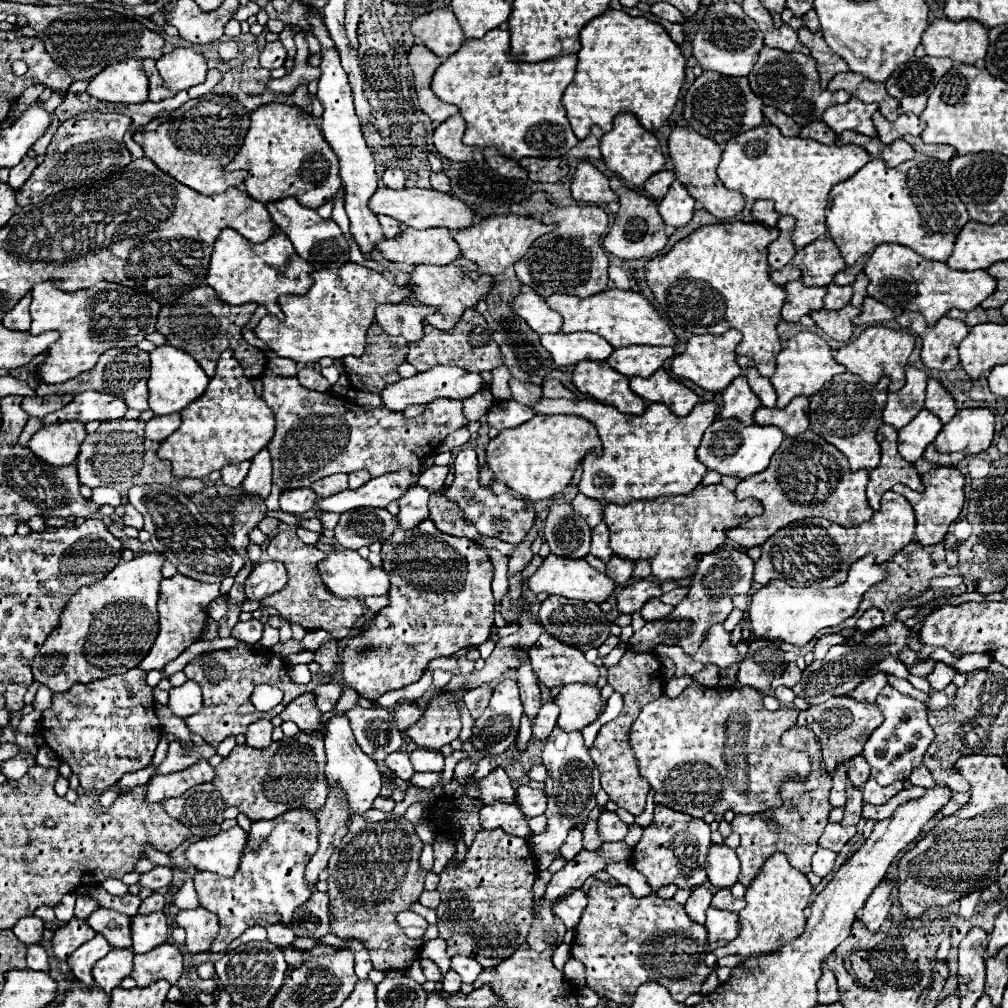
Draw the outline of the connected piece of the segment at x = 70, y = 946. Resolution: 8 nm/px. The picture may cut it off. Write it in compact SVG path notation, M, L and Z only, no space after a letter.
M72 918L68 924L54 930L52 938L52 952L60 962L66 962L66 958L84 942L94 938L94 930L88 926L86 920Z

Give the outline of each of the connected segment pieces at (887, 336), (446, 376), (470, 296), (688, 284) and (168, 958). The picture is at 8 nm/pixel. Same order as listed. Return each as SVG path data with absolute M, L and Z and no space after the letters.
M868 326L856 340L848 342L836 352L836 362L846 366L848 372L860 376L868 384L876 384L882 376L890 376L890 392L904 386L904 366L914 350L914 336L908 332L892 330L886 326Z
M432 366L426 372L418 372L412 378L400 378L398 382L386 386L380 392L380 398L382 398L384 408L388 408L388 410L404 410L410 404L428 404L428 402L432 402L432 400L436 400L440 396L464 400L464 398L472 396L474 392L478 392L480 386L482 386L480 374L466 372L466 370L458 368L458 366Z
M452 262L448 266L416 264L410 272L408 286L412 288L414 298L420 304L428 304L428 306L436 308L436 312L432 316L428 316L426 322L432 324L434 328L440 328L440 330L452 328L456 324L456 320L460 318L460 312L464 312L466 308L474 308L476 302L480 300L480 296L484 296L488 292L488 288L478 288L478 282L468 278L468 274L460 262Z
M722 222L722 224L708 224L708 226L700 226L698 230L694 230L694 238L678 240L666 254L656 256L656 258L652 258L652 260L646 262L646 282L648 282L648 288L652 290L656 302L660 304L662 314L666 316L666 320L668 320L670 324L674 324L676 328L688 330L688 332L692 332L692 334L722 334L722 332L728 330L728 328L740 330L740 332L744 334L744 338L742 338L742 342L736 346L736 354L738 354L738 356L748 356L748 358L752 358L752 360L756 362L756 370L758 370L762 376L766 376L766 378L770 378L770 376L774 374L776 356L778 356L778 352L782 350L780 338L778 338L778 334L776 334L776 324L780 322L780 308L782 308L782 304L784 304L784 288L778 286L778 284L774 284L774 282L770 282L770 266L768 266L768 260L766 260L768 244L770 244L772 240L776 240L776 238L778 238L778 228L768 228L768 226L760 224L760 222Z
M162 944L146 954L136 954L134 956L134 970L132 978L136 980L138 986L148 986L154 980L168 980L170 984L176 984L182 976L182 966L184 958L178 946L174 944Z

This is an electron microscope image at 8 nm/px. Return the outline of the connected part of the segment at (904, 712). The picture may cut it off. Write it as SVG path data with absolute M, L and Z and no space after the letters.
M884 686L884 690L878 694L876 704L884 714L884 722L872 732L872 736L864 744L862 754L868 760L868 764L872 766L870 776L878 784L888 786L890 782L896 782L896 780L900 780L900 782L908 780L912 770L922 764L922 756L934 740L934 730L930 728L930 724L926 720L928 708L920 700L900 694L892 686Z

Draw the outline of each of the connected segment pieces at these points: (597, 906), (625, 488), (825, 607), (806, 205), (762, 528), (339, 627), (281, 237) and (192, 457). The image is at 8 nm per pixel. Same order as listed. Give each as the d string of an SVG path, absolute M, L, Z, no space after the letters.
M594 880L590 892L588 892L588 906L576 926L576 938L572 942L572 958L580 960L586 968L586 986L594 990L598 996L618 1002L620 1006L630 1006L634 992L644 982L660 982L676 1002L684 1002L690 994L700 992L700 986L704 982L704 976L708 976L710 968L702 960L702 972L700 972L700 954L704 956L708 952L708 940L706 930L702 924L692 922L684 906L676 900L662 900L654 894L646 898L634 898L626 886L610 886L608 882Z
M542 398L542 402L538 402L534 406L536 412L540 414L576 414L576 416L584 416L586 420L590 420L596 430L598 436L602 440L602 454L594 454L594 450L590 454L586 454L586 462L582 462L584 466L584 474L582 480L578 484L580 492L588 498L600 500L600 502L612 502L612 504L630 504L634 500L656 500L660 496L676 496L676 494L688 494L692 492L704 478L706 470L698 458L696 458L696 448L700 446L702 434L704 430L714 422L716 418L716 410L718 406L714 402L698 402L692 412L688 416L676 416L668 410L668 406L656 402L656 404L648 404L644 414L640 416L630 416L630 414L620 414L614 406L596 402L596 400L548 400Z
M872 554L856 560L848 570L848 580L834 588L794 588L786 584L784 580L772 580L768 586L762 586L750 602L750 630L756 638L774 640L780 638L784 642L806 646L820 630L832 628L842 624L848 616L852 616L858 610L858 604L864 596L864 592L880 582L884 578L882 568L872 562Z
M762 124L726 142L718 178L728 190L738 190L748 200L774 200L778 214L788 214L796 220L792 242L796 248L804 248L826 236L824 210L830 188L856 174L868 160L868 152L860 146L826 146L816 140L786 138L774 124Z
M806 430L796 438L786 436L780 444L780 450L776 450L776 454L772 456L768 470L740 480L734 490L736 498L756 498L764 506L764 514L750 518L742 526L726 530L726 536L740 548L750 548L764 544L764 540L768 540L778 528L810 516L820 516L842 526L862 524L874 514L866 500L866 484L868 472L852 472L844 454L840 454L840 450L824 442L824 438L820 438L812 430Z
M286 530L276 534L268 548L268 554L274 554L274 560L280 560L286 570L288 570L288 582L284 586L284 590L280 590L264 598L260 604L266 606L274 606L288 622L298 622L302 628L306 630L316 630L316 628L324 628L328 630L336 640L342 640L350 634L350 628L356 624L356 620L365 613L366 608L360 604L360 600L356 598L338 598L334 596L324 582L320 580L320 574L316 570L316 562L324 560L324 552L320 552L316 546L308 546L304 542L298 540L294 530Z
M224 228L214 242L214 254L210 260L210 268L206 274L208 286L214 288L218 298L226 304L246 304L256 302L264 306L270 314L280 318L278 296L280 294L306 294L312 284L312 264L304 262L290 238L286 234L274 234L262 244L250 244L244 236L240 236L232 228Z
M232 350L222 352L216 376L210 380L206 392L180 414L180 428L162 440L158 448L158 456L162 460L170 460L172 472L180 478L204 478L228 464L252 460L262 448L266 448L276 430L272 410L256 396L252 382L244 376L244 370Z

